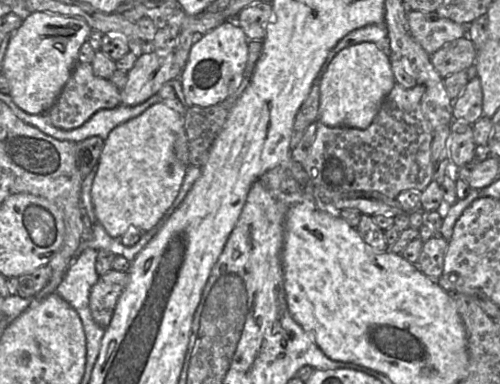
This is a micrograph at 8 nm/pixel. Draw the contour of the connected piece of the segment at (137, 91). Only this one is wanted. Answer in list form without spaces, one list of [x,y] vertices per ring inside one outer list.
[[[146,52],[127,72],[127,83],[120,90],[121,104],[135,106],[157,94],[169,80],[179,78],[183,69],[176,64],[174,52]]]

